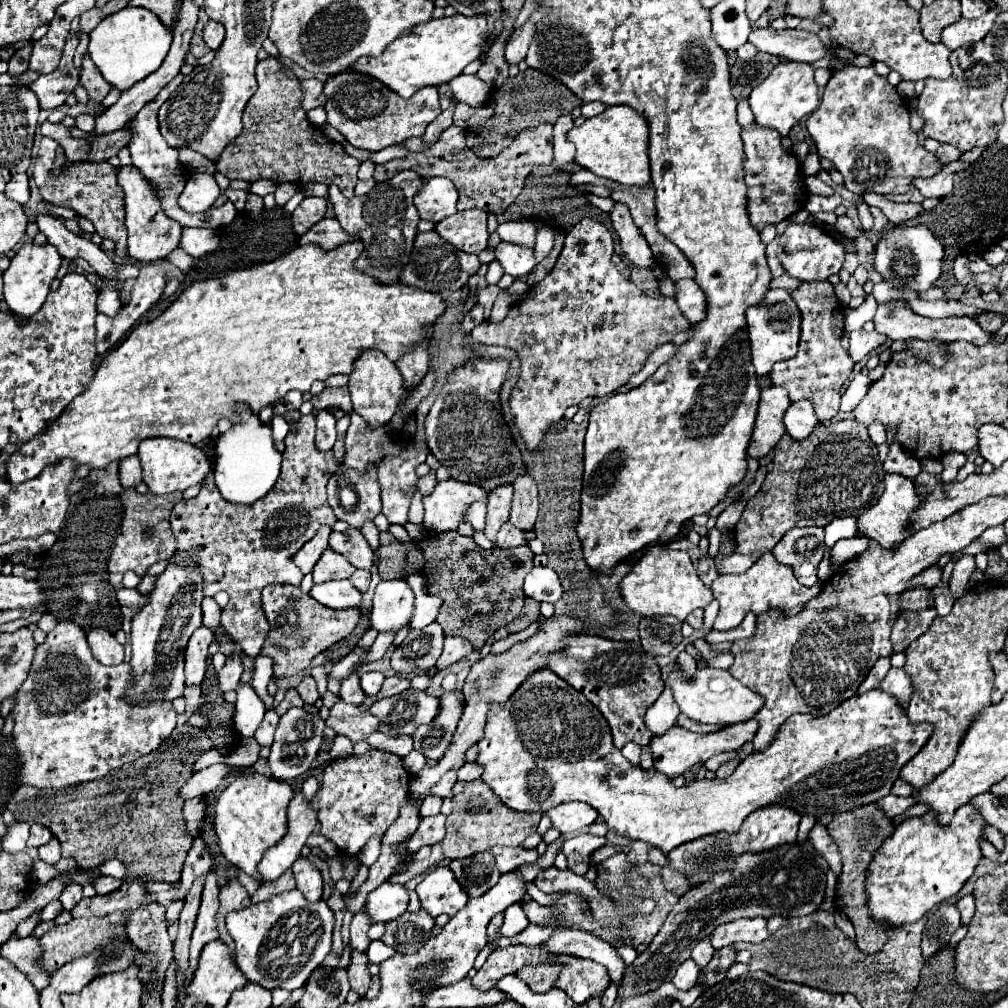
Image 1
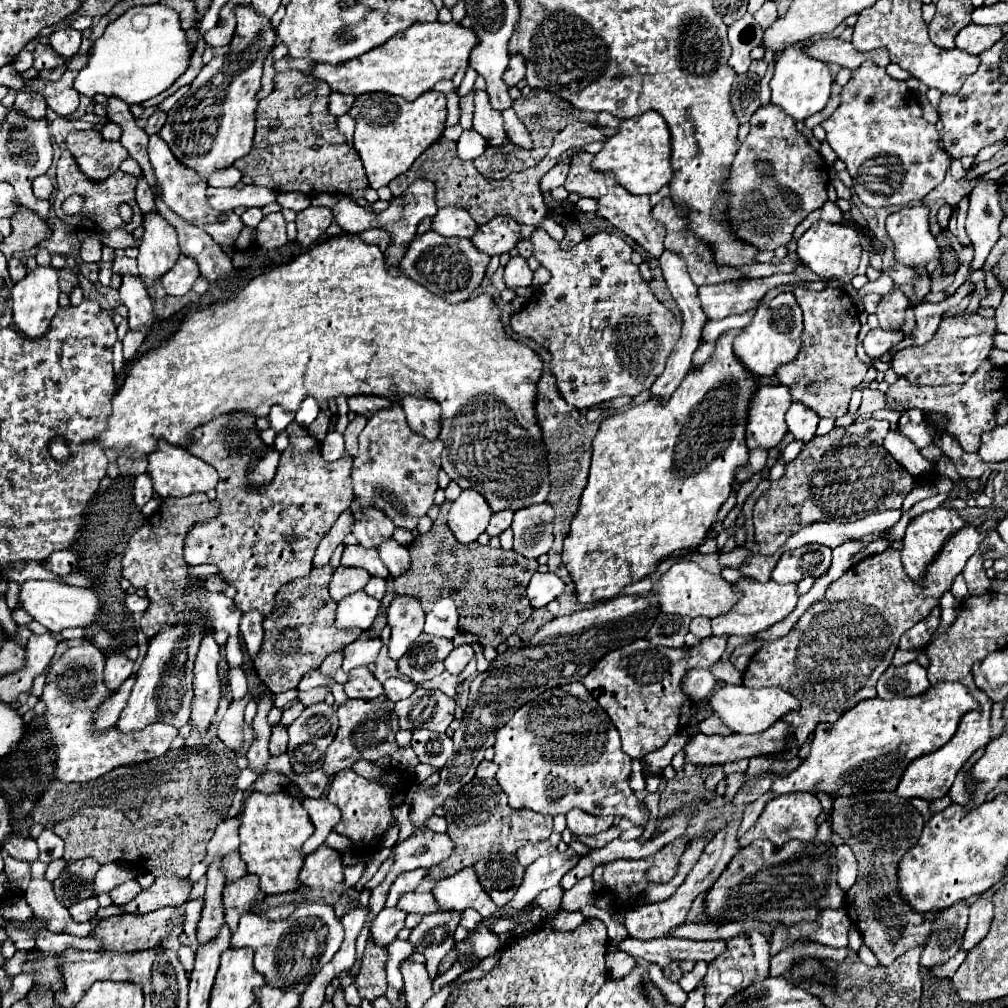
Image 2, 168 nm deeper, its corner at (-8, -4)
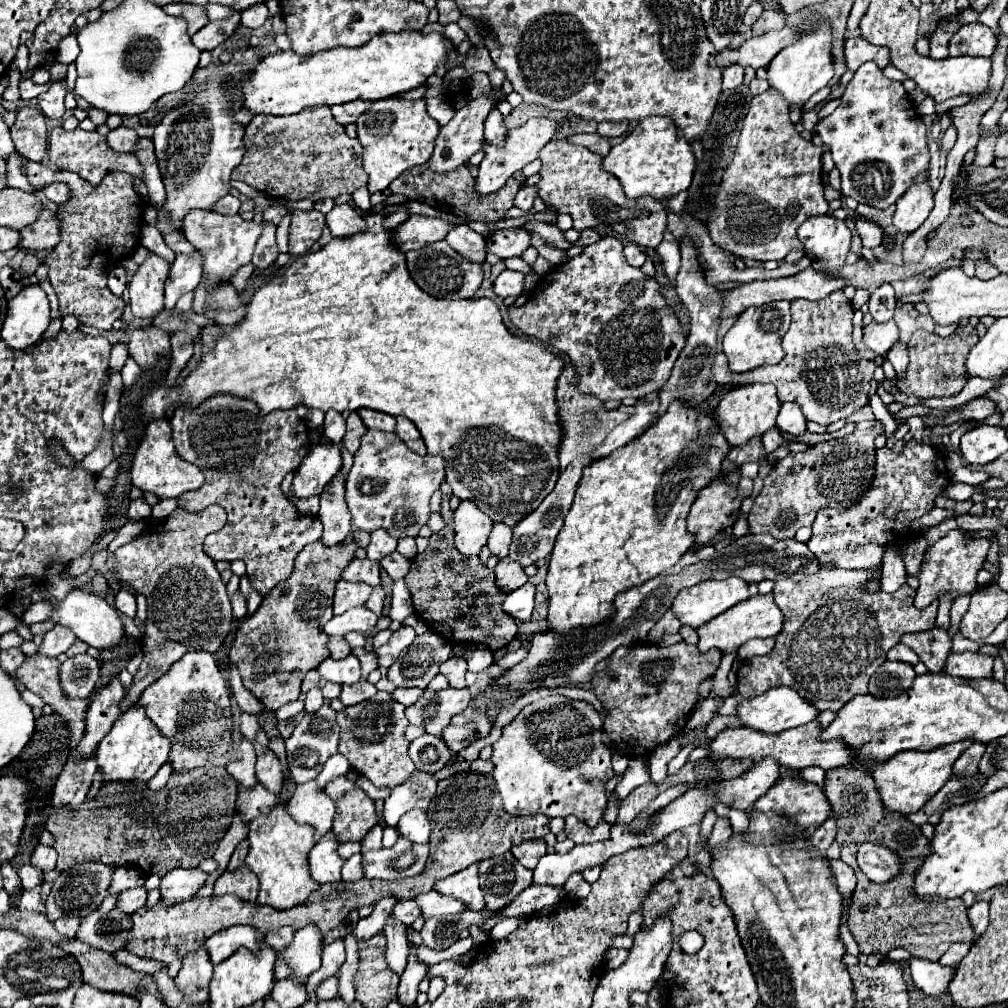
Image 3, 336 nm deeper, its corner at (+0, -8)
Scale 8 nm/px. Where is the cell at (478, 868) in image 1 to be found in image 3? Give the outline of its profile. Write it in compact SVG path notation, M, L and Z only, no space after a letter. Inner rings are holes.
M512 852L480 862L480 886L486 908L500 910L532 884L532 870L520 866Z

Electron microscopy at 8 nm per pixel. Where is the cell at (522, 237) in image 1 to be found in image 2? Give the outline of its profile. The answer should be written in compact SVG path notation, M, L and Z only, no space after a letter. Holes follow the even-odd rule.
M534 230L530 242L534 246L536 260L552 274L552 278L532 294L524 310L512 314L510 326L522 338L532 338L536 344L550 350L550 372L556 378L560 396L568 402L568 406L590 408L604 400L636 396L642 390L648 390L662 374L672 346L680 338L682 324L654 298L648 284L640 278L638 266L630 262L632 246L620 236L608 232L592 234L568 252L564 252L544 230Z

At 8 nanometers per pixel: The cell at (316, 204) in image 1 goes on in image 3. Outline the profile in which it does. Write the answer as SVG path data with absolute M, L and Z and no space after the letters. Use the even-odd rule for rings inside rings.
M294 210L292 224L290 224L290 254L302 256L306 254L312 244L320 238L324 228L324 214L318 210Z

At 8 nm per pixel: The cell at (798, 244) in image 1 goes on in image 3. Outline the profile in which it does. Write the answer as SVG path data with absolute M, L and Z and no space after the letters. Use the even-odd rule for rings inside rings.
M832 214L810 216L798 228L798 238L814 258L814 266L830 274L844 264L846 254L850 252L850 230L844 220L838 220Z

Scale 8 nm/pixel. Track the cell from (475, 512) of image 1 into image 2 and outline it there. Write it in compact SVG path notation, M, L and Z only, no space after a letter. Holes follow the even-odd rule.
M502 510L502 512L492 514L486 532L488 532L490 536L498 536L498 534L500 534L502 530L506 530L510 524L512 524L512 510Z

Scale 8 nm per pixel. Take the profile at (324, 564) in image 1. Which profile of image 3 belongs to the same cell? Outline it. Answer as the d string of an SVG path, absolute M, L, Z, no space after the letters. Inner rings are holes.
M340 580L336 584L336 594L334 594L334 614L338 616L338 614L344 614L348 608L364 606L370 594L372 594L372 588L368 584Z

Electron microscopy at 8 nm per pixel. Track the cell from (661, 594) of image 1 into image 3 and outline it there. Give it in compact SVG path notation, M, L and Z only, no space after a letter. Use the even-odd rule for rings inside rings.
M726 578L718 582L706 580L692 588L684 588L676 596L672 610L682 624L698 628L748 598L748 584L742 578Z

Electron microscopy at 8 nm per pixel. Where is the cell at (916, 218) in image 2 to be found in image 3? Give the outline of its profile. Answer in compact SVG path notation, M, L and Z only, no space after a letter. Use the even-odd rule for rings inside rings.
M928 172L918 174L912 180L912 188L900 196L900 202L896 202L896 214L894 214L894 226L904 232L914 232L932 212L934 208L934 190L928 180Z

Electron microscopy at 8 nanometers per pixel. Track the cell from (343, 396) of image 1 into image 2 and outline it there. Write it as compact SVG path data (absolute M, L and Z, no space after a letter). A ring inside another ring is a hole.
M352 396L347 400L349 409L356 414L370 418L376 410L392 406L392 400L384 396Z

